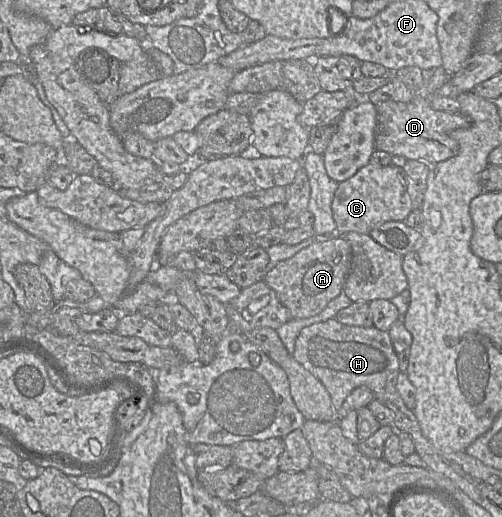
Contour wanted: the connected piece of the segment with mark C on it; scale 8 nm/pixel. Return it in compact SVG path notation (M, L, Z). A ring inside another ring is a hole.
M372 162L339 183L332 202L333 218L340 235L348 232L370 234L381 223L404 221L412 210L403 169L394 165L375 165Z

